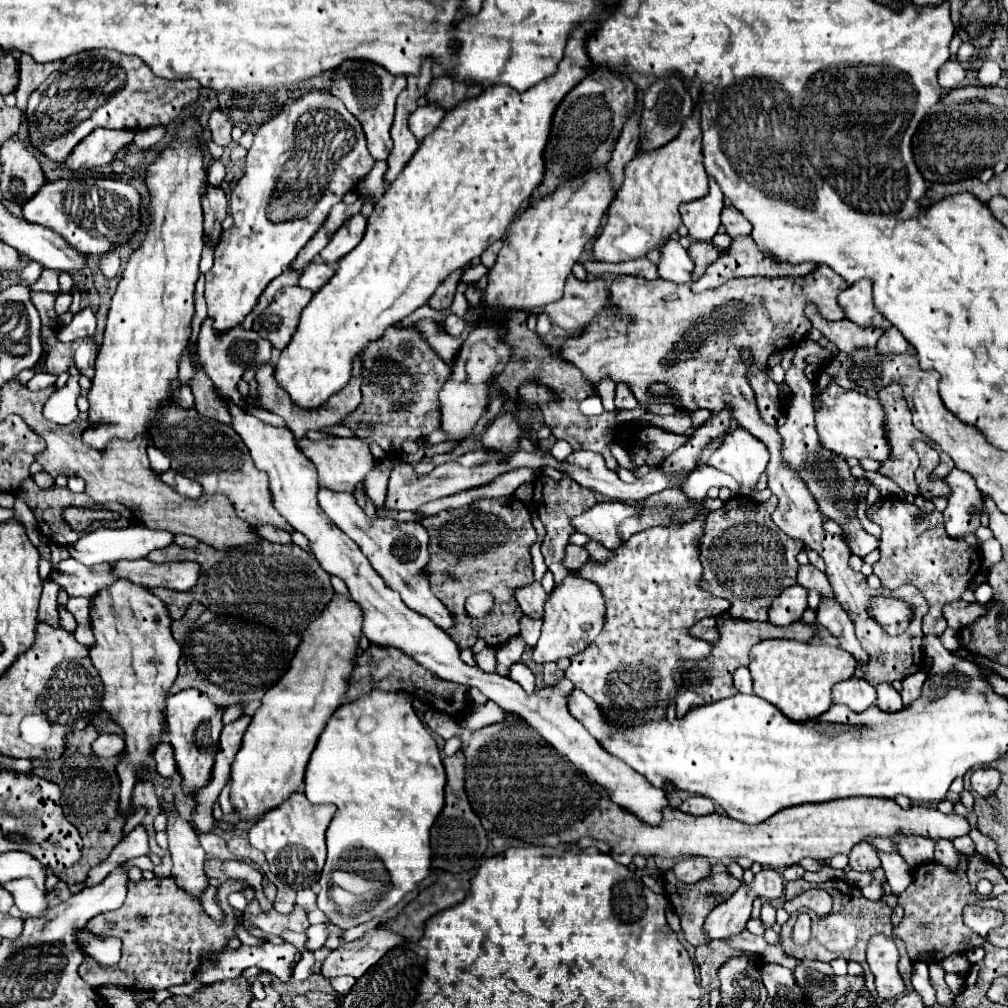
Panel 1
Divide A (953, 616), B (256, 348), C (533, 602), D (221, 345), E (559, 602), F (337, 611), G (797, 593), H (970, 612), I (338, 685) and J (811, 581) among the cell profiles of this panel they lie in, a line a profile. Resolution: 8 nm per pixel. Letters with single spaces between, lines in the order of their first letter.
A H
B D
C
E
F I
G
J

